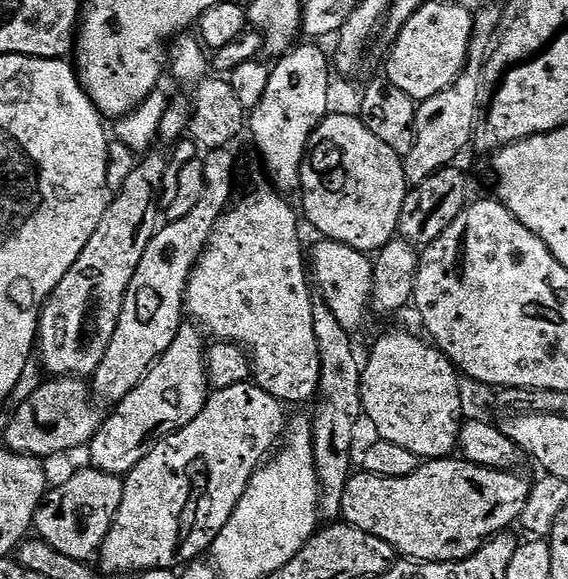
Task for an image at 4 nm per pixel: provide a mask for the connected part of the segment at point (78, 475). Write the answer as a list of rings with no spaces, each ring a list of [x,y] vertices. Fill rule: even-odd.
[[[85,469],[76,471],[67,482],[47,493],[38,507],[33,525],[37,537],[56,548],[56,552],[64,552],[64,556],[72,556],[72,560],[81,562],[93,559],[104,544],[120,508],[123,483],[117,474]]]

